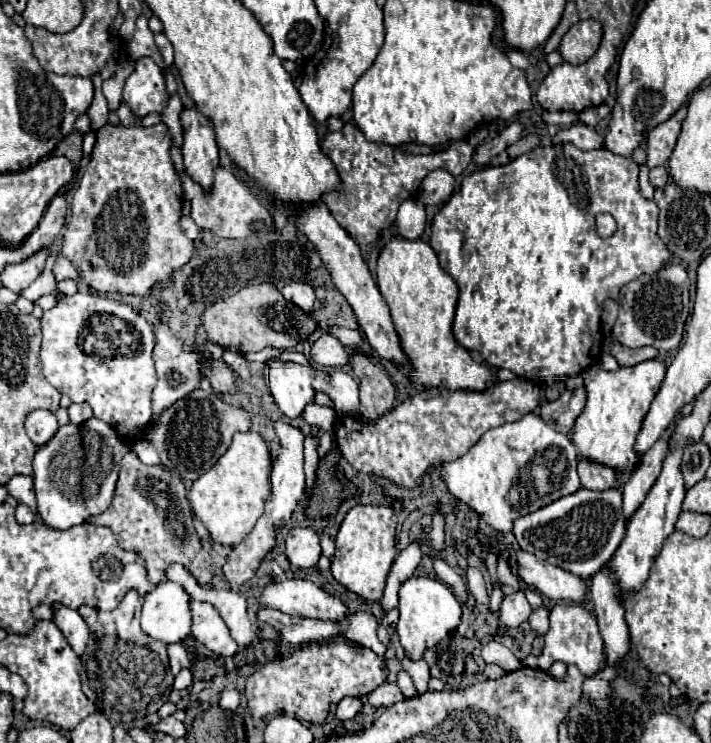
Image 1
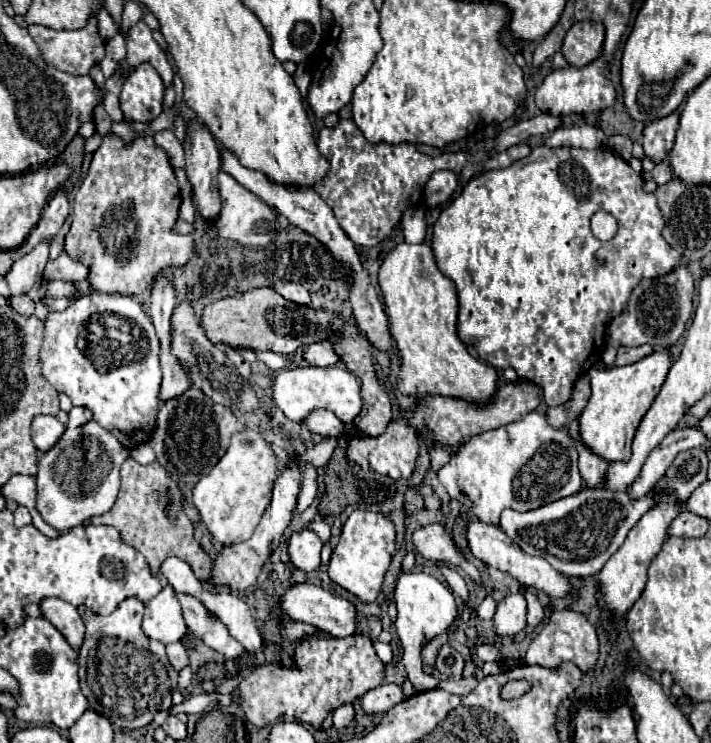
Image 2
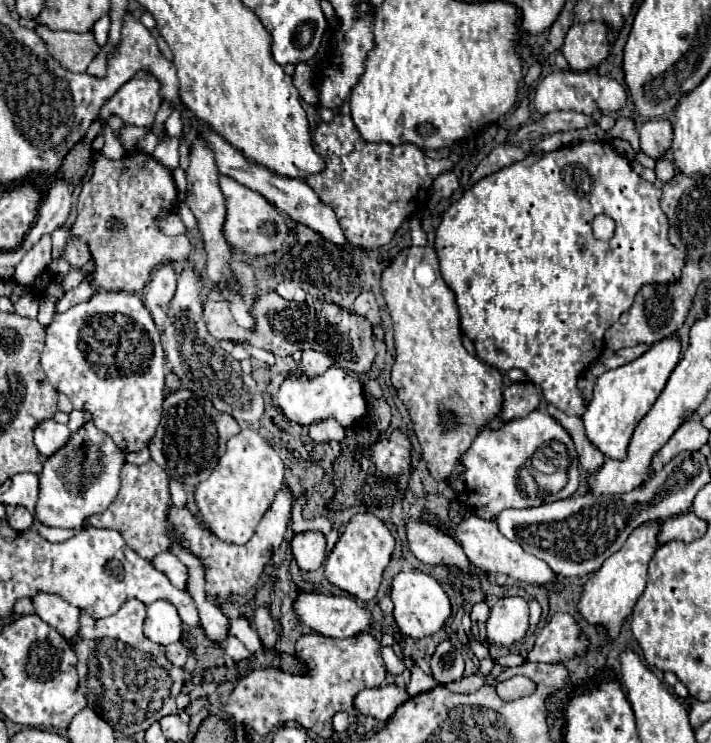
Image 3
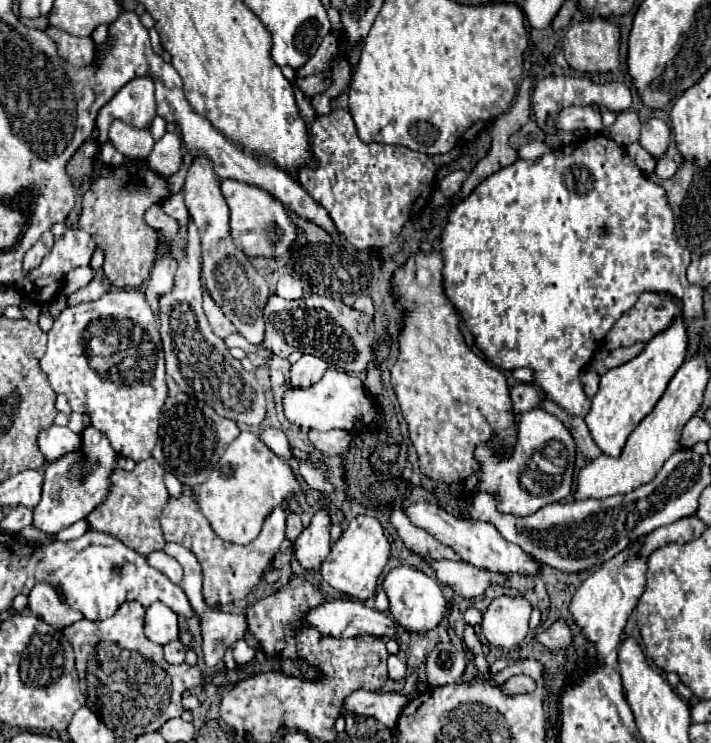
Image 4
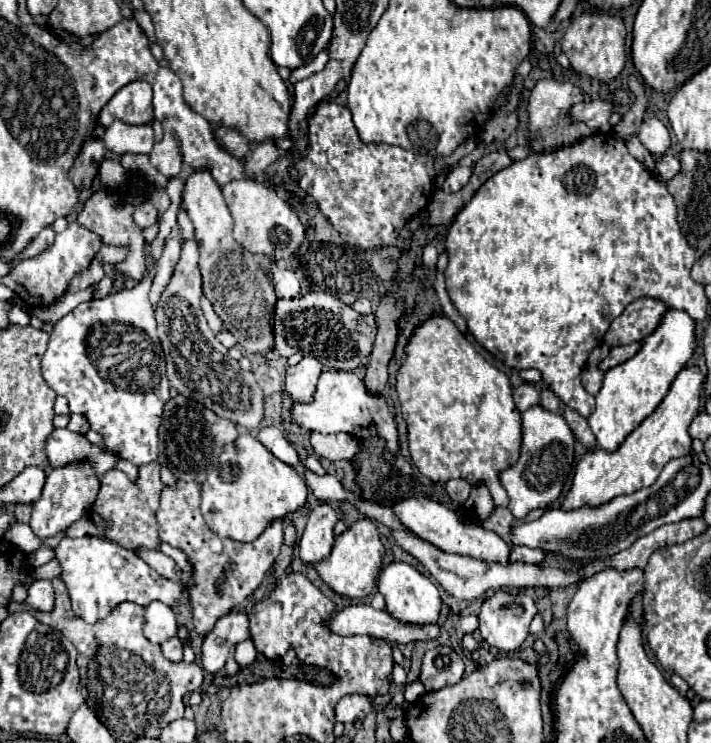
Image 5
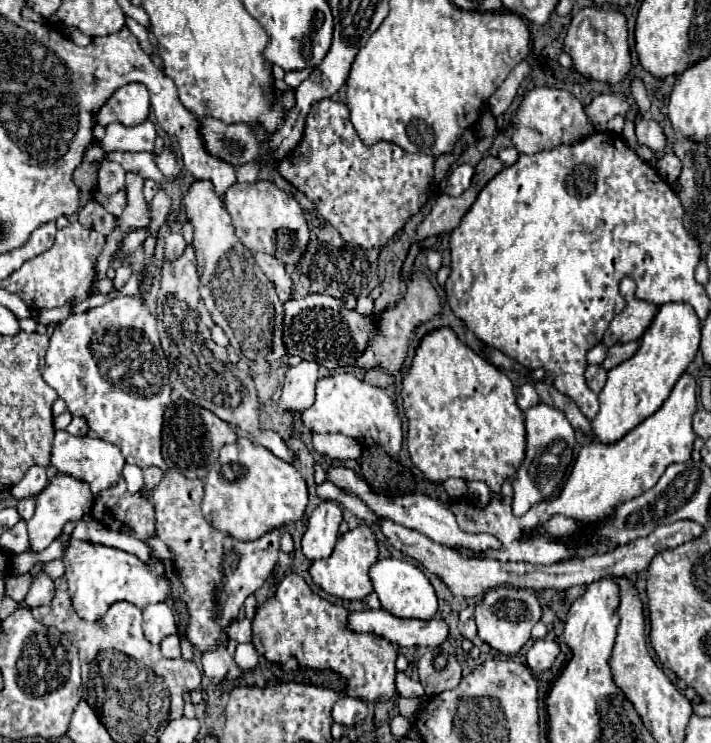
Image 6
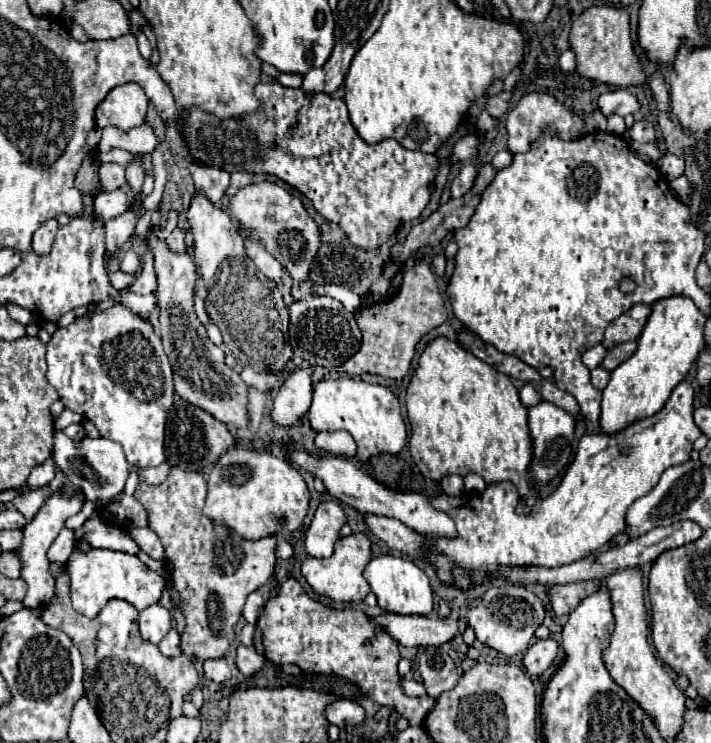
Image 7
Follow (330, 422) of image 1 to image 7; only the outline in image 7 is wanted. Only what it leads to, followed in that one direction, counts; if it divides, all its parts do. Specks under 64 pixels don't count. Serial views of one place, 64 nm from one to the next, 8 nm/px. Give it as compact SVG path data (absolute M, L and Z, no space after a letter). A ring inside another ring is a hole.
M338 430L338 432L318 432L316 446L326 450L328 454L340 454L340 456L346 456L346 458L352 458L356 454L356 442L344 430Z

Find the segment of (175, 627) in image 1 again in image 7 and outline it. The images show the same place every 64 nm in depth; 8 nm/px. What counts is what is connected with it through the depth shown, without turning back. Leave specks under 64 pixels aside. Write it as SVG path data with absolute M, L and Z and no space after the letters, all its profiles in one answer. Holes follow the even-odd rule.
M154 604L140 612L138 624L140 624L142 638L152 644L158 644L172 628L172 614L164 606Z

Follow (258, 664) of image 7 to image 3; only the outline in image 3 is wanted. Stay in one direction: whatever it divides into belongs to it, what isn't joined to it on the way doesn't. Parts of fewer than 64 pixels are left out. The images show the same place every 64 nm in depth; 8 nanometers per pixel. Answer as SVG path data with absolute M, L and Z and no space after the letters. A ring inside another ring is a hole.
M228 636L228 638L222 642L222 646L224 646L224 650L230 654L230 658L232 658L234 662L238 662L238 660L246 660L246 658L252 656L250 650L248 650L236 636Z

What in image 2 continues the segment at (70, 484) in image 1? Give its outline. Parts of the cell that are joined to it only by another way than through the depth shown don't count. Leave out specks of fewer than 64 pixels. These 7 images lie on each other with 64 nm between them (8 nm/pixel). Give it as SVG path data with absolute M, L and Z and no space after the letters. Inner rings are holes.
M94 420L74 430L68 428L60 442L48 450L48 454L42 454L38 462L36 508L44 522L66 532L84 524L92 516L108 512L118 498L120 466L128 454L130 452L124 450L124 446L120 446L120 442Z

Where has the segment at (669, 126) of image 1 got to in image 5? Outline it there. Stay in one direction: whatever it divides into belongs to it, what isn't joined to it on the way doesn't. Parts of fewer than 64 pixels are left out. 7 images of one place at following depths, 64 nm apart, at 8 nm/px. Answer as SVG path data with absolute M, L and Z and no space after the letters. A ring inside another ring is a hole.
M648 118L638 130L640 142L656 156L662 156L670 148L670 132L658 118Z

